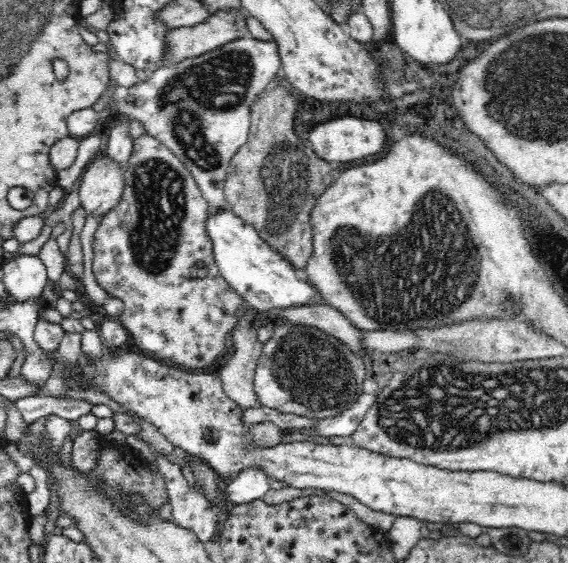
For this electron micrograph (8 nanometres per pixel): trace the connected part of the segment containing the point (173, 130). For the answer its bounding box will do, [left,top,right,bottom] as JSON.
[92,37,281,209]

